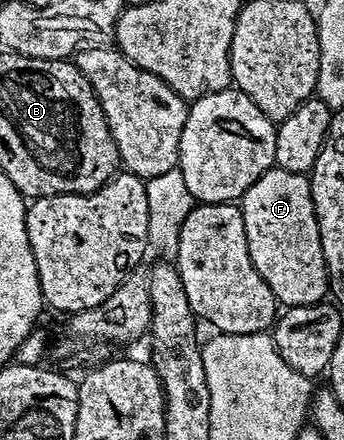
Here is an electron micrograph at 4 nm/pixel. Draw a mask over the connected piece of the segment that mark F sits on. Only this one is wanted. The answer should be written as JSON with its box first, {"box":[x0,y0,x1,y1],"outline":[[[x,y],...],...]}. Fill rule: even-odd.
{"box":[240,165,328,308],"outline":[[[275,165],[242,194],[240,206],[252,265],[279,304],[291,308],[323,302],[328,295],[328,276],[309,178]]]}

